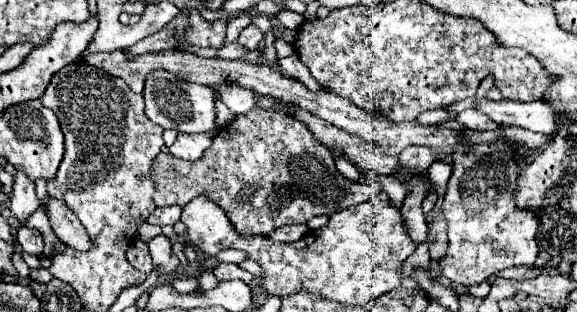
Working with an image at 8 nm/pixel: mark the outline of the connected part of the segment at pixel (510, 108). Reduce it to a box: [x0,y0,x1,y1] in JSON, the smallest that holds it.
[445,98,555,134]

